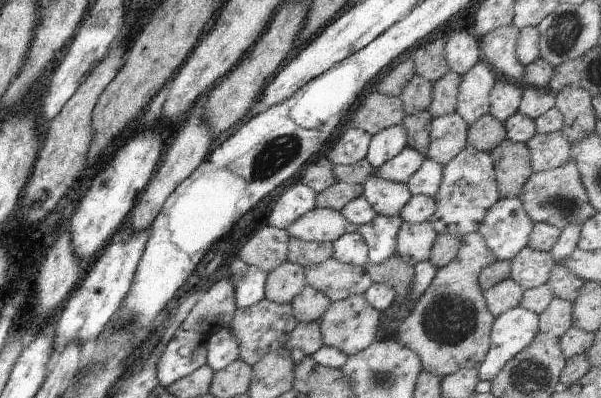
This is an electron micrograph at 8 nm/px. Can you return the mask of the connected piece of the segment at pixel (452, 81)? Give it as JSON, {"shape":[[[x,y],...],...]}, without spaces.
{"shape":[[[449,70],[443,78],[433,84],[429,113],[434,117],[454,113],[457,108],[458,89],[462,76]]]}

